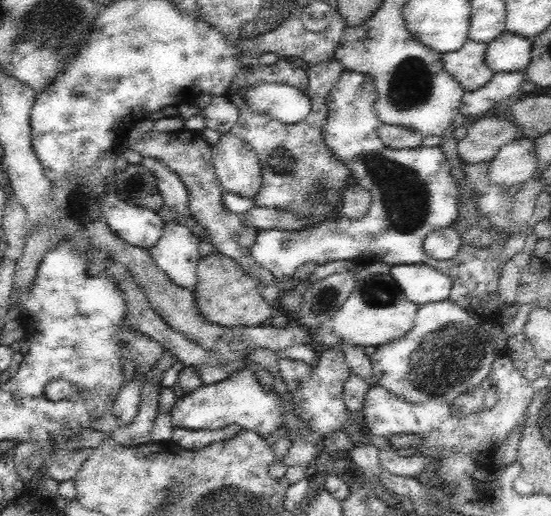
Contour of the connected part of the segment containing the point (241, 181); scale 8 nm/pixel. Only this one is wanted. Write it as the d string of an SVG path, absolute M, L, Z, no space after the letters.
M225 131L212 151L214 171L223 191L254 198L262 188L264 172L253 147Z

